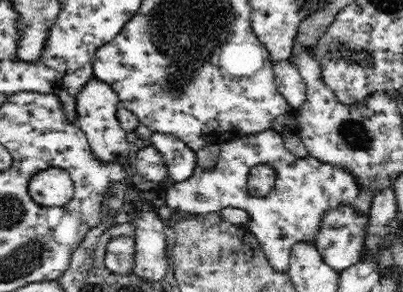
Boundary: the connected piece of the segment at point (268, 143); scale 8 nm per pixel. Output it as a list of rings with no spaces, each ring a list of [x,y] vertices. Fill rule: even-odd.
[[[270,128],[257,134],[242,136],[220,144],[220,154],[216,165],[209,170],[199,169],[193,176],[190,176],[190,179],[175,183],[171,188],[168,188],[165,205],[174,210],[175,216],[187,217],[218,213],[222,209],[228,209],[228,207],[244,209],[249,216],[248,228],[262,248],[266,261],[274,271],[286,274],[292,246],[298,242],[312,242],[314,235],[318,233],[318,225],[322,215],[340,203],[354,203],[358,193],[360,193],[362,183],[349,167],[344,168],[334,163],[326,163],[310,155],[302,159],[297,158],[285,146],[284,136],[285,133]],[[258,163],[271,163],[277,169],[274,189],[262,197],[250,195],[247,186],[251,169]]]

